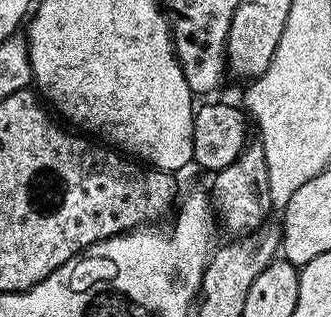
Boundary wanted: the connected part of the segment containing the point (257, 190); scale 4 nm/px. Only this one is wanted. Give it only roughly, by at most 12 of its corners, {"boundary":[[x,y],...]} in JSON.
{"boundary":[[249,142],[215,172],[214,215],[233,236],[274,211],[266,149]]}

